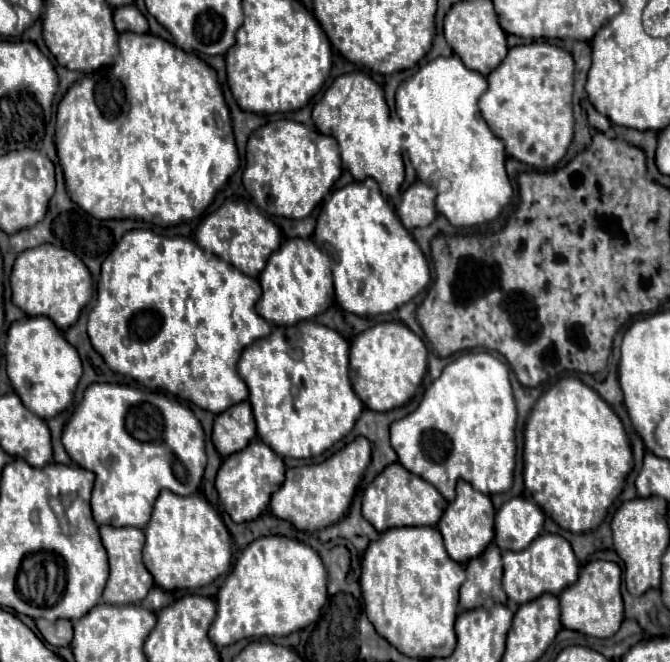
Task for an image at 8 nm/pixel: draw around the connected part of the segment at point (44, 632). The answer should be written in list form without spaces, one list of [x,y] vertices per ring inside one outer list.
[[[39,618],[35,624],[37,624],[41,636],[51,646],[69,646],[71,640],[73,640],[71,620],[55,620],[55,622],[49,622],[45,618]]]

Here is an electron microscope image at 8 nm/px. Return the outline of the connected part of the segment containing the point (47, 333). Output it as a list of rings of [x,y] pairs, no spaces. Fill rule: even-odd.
[[[27,316],[13,322],[7,334],[5,358],[11,386],[27,410],[47,420],[71,404],[73,392],[81,378],[81,360],[77,350],[65,340],[63,332],[51,324],[51,320],[45,316]]]

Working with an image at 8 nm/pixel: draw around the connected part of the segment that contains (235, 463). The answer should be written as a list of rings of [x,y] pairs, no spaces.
[[[253,440],[243,452],[235,452],[229,458],[223,460],[217,480],[215,480],[215,490],[219,494],[219,502],[223,504],[225,512],[231,516],[233,522],[249,522],[259,518],[267,506],[271,494],[283,484],[285,480],[285,462],[283,458],[267,448],[261,440]]]

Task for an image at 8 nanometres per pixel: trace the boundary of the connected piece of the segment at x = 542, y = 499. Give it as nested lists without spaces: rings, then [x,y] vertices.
[[[561,378],[557,380],[535,404],[525,426],[525,454],[523,454],[523,480],[533,500],[551,516],[563,530],[573,534],[595,530],[607,514],[609,506],[621,494],[625,478],[633,468],[631,446],[619,416],[611,406],[579,378]]]

